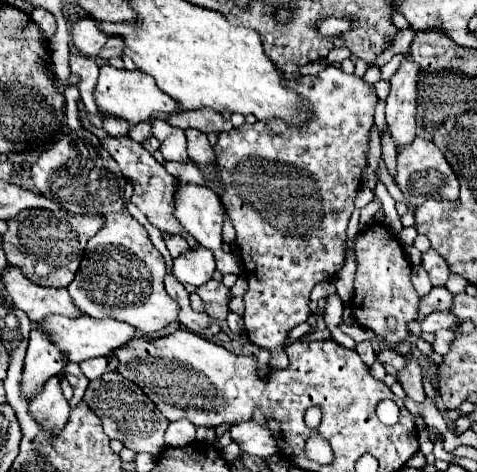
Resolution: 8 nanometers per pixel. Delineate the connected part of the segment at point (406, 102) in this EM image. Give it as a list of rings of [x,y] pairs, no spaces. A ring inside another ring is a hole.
[[[407,56],[389,80],[391,88],[385,100],[387,102],[387,126],[391,130],[391,136],[397,148],[413,142],[415,138],[417,76],[419,76],[419,66],[415,66],[411,56]]]

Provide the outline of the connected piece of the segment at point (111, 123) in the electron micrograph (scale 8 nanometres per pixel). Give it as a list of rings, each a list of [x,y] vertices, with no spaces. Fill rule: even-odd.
[[[103,116],[103,130],[107,132],[107,134],[111,134],[111,136],[117,136],[117,130],[129,130],[129,124],[123,120],[115,120],[113,116]]]

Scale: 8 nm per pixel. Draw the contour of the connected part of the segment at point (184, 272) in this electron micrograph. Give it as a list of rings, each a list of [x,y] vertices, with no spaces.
[[[201,244],[191,246],[183,254],[175,258],[173,274],[181,284],[189,284],[193,288],[203,286],[207,280],[211,280],[215,272],[215,258],[209,248],[203,248]]]

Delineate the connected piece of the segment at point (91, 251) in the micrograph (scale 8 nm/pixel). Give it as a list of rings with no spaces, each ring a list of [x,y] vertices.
[[[127,208],[107,214],[105,226],[87,242],[79,274],[67,286],[75,306],[91,318],[115,318],[141,332],[157,332],[177,320],[179,306],[165,292],[165,262],[151,244],[147,230],[127,212]]]

